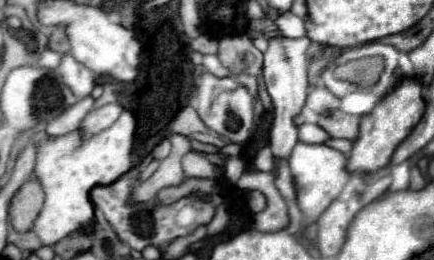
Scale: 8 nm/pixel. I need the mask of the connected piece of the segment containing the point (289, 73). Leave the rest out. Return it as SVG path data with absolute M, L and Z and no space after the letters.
M303 36L297 40L287 38L285 42L289 42L289 62L285 62L285 58L281 58L281 46L273 46L273 42L269 42L269 50L265 52L265 58L263 58L263 80L265 80L267 90L275 104L275 112L273 112L275 120L273 120L273 128L271 128L271 150L273 150L275 160L289 158L291 150L299 142L295 116L303 110L303 106L307 102L307 94L309 94L305 52L307 52L311 40L307 36Z

